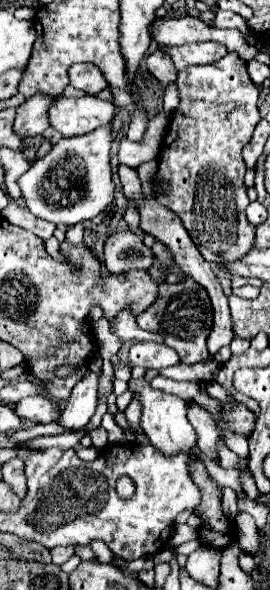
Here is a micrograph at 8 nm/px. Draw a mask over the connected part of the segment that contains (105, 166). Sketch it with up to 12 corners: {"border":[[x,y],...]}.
{"border":[[112,124],[52,144],[18,178],[28,212],[96,218],[114,200]]}

